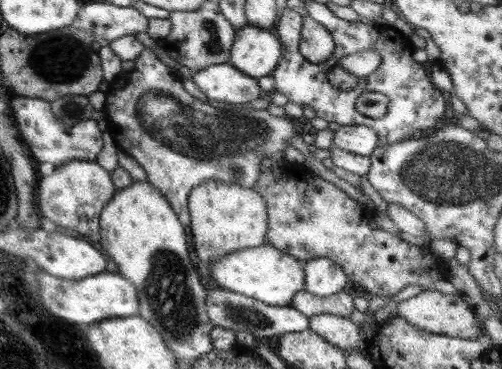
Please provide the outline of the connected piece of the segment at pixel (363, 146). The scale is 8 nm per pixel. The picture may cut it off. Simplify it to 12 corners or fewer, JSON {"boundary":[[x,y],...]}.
{"boundary":[[363,125],[332,127],[331,145],[368,157],[376,134]]}

